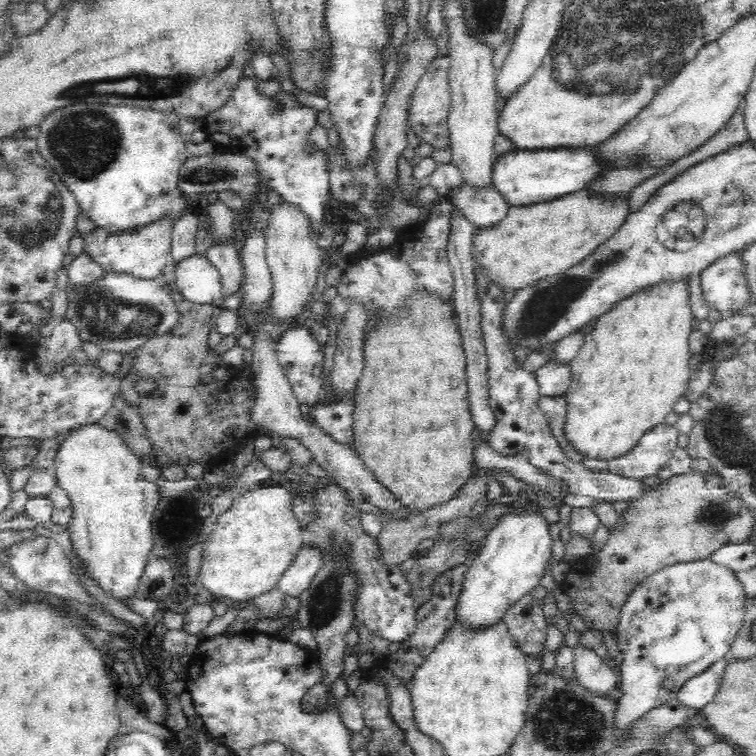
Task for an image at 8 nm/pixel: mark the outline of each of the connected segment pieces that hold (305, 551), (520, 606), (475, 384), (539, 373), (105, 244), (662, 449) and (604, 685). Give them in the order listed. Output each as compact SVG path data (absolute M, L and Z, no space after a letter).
M312 542L302 543L290 567L277 584L279 592L284 596L297 597L308 588L322 563L323 549L312 545Z
M524 595L503 614L502 618L526 660L542 660L548 638L548 624L542 606Z
M454 210L452 228L447 246L447 259L449 260L450 269L452 269L454 284L452 284L452 300L457 315L457 325L462 336L463 348L466 357L466 378L468 383L469 406L471 416L475 427L479 430L480 436L485 440L485 434L490 430L494 417L488 409L487 403L487 356L485 352L482 326L483 320L483 300L478 293L476 281L476 268L474 261L469 254L469 236L476 226L472 225L465 218L462 218Z
M549 360L535 371L539 393L544 398L562 397L566 394L570 382L570 367Z
M162 220L138 232L110 236L102 231L92 231L83 237L83 254L92 262L99 264L105 273L127 275L142 281L157 280L165 267L171 262L170 247L173 223Z
M665 423L646 429L625 455L607 461L607 470L638 480L657 474L672 457L677 446L678 433L674 425Z
M580 643L572 651L577 683L592 696L607 698L608 692L618 683L614 671L593 650Z

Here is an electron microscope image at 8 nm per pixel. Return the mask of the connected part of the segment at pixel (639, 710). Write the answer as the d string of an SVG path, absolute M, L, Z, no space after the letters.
M711 559L678 563L664 567L646 578L622 608L618 626L618 646L623 654L620 668L620 686L623 695L616 704L610 730L620 734L648 709L662 704L667 698L677 696L678 689L691 676L708 668L715 660L728 654L745 615L746 591L730 567Z

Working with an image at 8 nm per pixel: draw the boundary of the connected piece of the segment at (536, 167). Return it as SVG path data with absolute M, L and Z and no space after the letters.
M591 147L571 149L556 149L553 151L516 151L510 150L496 157L490 169L490 184L494 192L497 192L509 207L521 207L526 205L548 202L570 193L581 191L582 187L597 172L597 164L591 155Z

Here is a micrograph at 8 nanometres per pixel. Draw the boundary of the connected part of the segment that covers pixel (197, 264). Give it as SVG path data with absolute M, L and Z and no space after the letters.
M194 253L175 263L177 288L185 300L196 304L214 304L224 296L221 274L206 254Z

